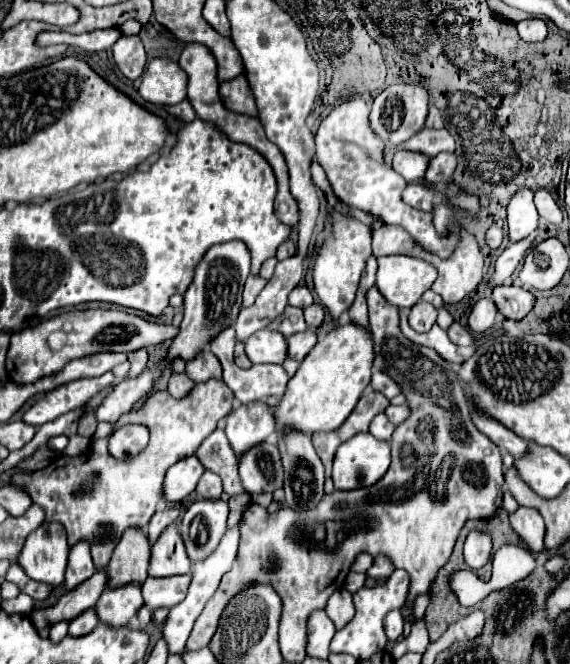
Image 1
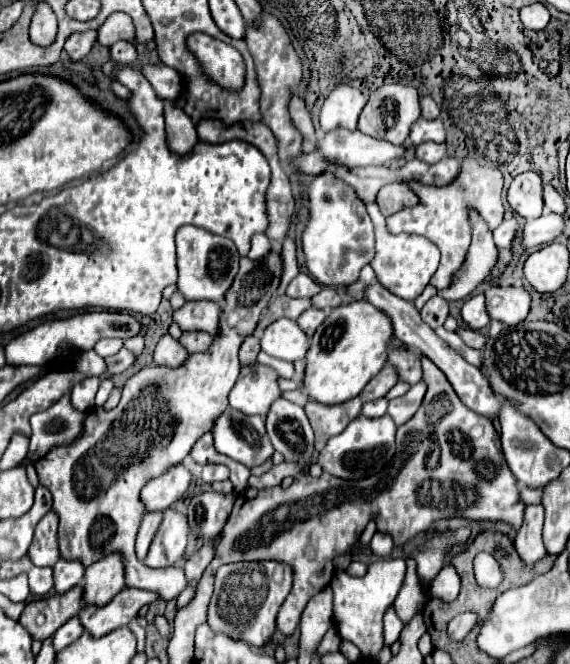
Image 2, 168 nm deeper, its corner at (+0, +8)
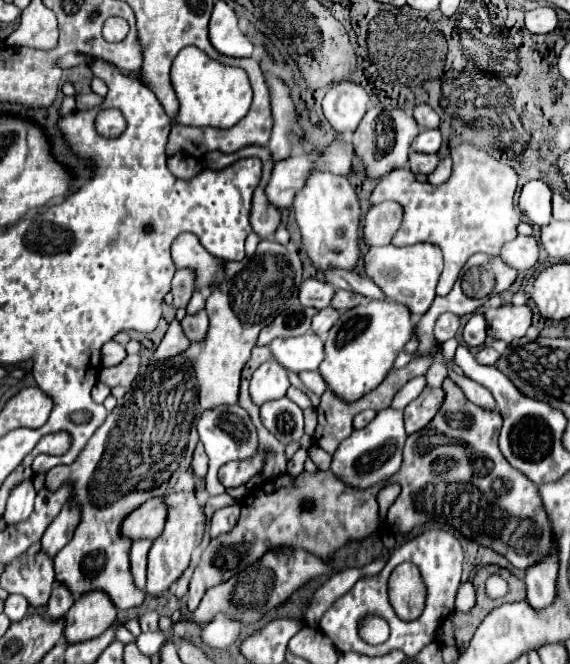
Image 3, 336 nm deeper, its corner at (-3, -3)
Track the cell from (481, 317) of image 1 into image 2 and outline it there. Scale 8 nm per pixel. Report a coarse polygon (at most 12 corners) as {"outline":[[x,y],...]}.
{"outline":[[475,294],[461,308],[469,328],[483,330],[491,322],[485,296]]}

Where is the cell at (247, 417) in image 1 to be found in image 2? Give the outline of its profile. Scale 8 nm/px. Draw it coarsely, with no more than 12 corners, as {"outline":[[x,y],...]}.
{"outline":[[257,364],[239,378],[229,408],[267,416],[281,396],[277,374]]}

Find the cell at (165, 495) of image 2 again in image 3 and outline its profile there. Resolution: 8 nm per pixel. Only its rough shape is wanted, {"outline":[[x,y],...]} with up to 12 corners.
{"outline":[[162,497],[134,509],[122,523],[130,541],[156,539],[164,527]]}

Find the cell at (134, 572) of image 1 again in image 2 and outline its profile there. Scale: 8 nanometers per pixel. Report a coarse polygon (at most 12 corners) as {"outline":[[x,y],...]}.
{"outline":[[119,552],[85,572],[83,600],[107,604],[125,588]]}

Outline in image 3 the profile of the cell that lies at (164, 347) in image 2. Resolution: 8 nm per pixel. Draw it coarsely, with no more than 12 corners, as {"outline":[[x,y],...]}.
{"outline":[[180,321],[168,327],[154,357],[168,357],[188,347],[188,337]]}

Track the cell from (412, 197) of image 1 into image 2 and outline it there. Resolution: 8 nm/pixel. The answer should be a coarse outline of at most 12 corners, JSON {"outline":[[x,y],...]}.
{"outline":[[403,182],[377,194],[383,216],[415,206],[419,198]]}

